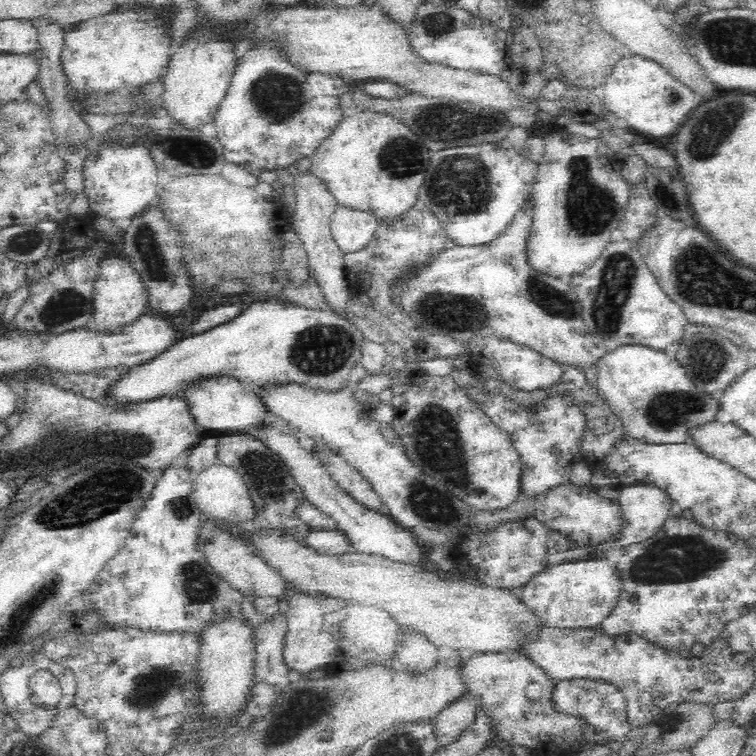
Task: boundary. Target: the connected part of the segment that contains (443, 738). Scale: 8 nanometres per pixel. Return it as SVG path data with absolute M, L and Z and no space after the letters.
M464 695L432 719L439 747L448 746L461 738L462 732L472 724L477 705L473 695Z

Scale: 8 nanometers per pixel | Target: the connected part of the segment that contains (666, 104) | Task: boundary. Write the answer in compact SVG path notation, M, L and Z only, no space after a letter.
M634 54L620 56L608 76L603 78L602 85L604 85L602 104L610 110L610 116L641 139L654 136L658 138L666 136L666 141L671 139L689 113L703 100L701 94L680 82L671 72L666 72L658 62Z

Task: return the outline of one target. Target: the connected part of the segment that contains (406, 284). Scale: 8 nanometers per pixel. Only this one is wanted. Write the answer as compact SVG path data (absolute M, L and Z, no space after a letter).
M529 200L512 224L500 236L481 246L467 246L445 243L445 246L426 257L426 262L418 262L404 278L398 278L390 288L389 297L395 308L399 308L398 317L407 322L416 320L428 332L442 332L456 340L468 340L474 332L480 337L506 336L514 342L523 342L548 358L559 359L564 364L584 366L591 372L599 358L609 351L609 346L594 350L594 344L584 348L584 336L580 336L585 327L582 318L582 305L572 292L571 282L567 278L542 272L527 257L528 239L531 233L532 211Z

